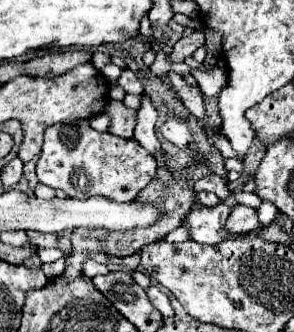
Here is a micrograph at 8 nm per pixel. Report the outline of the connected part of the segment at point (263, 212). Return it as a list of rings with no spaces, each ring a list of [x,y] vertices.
[[[263,201],[257,209],[259,220],[263,226],[269,225],[275,218],[278,209],[270,201]]]

